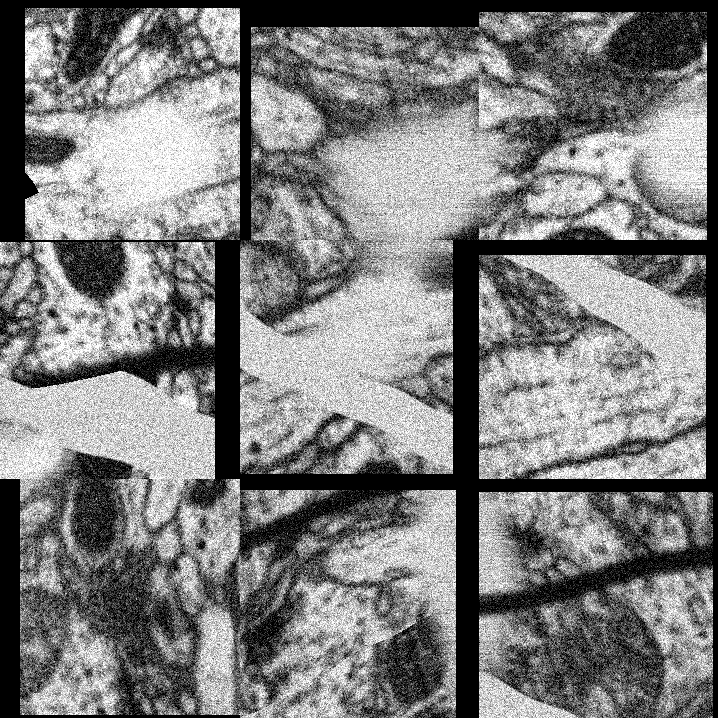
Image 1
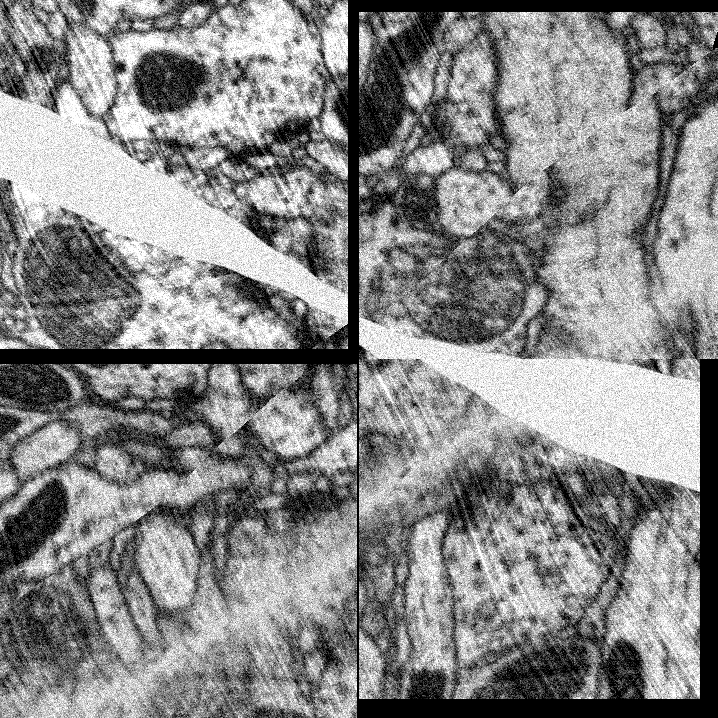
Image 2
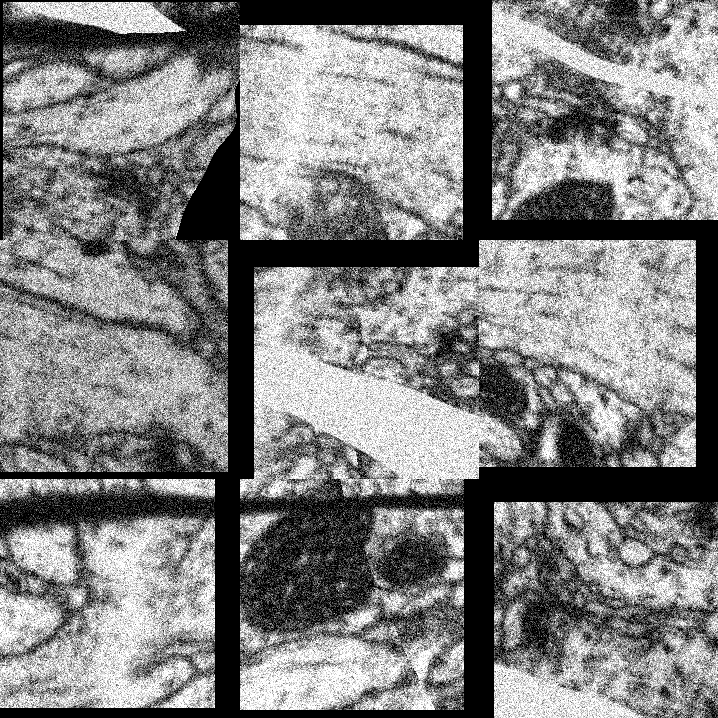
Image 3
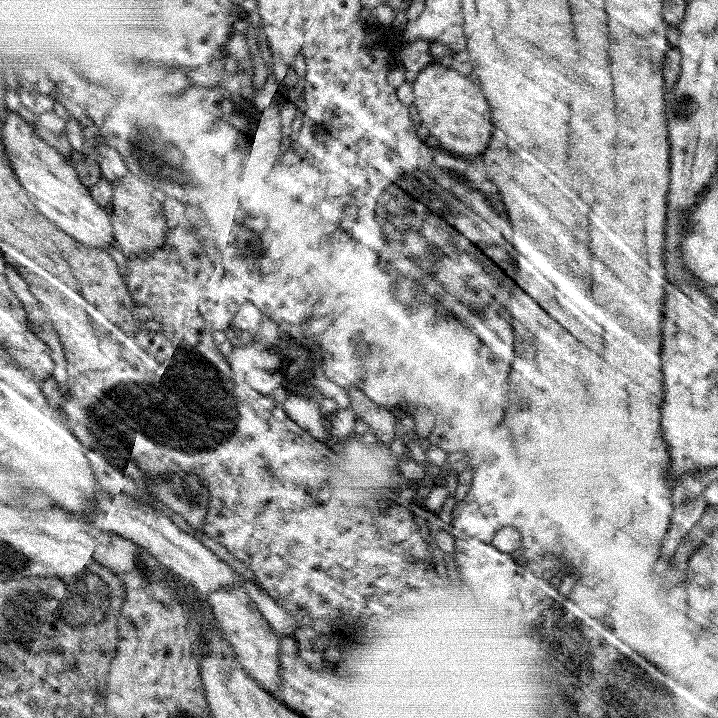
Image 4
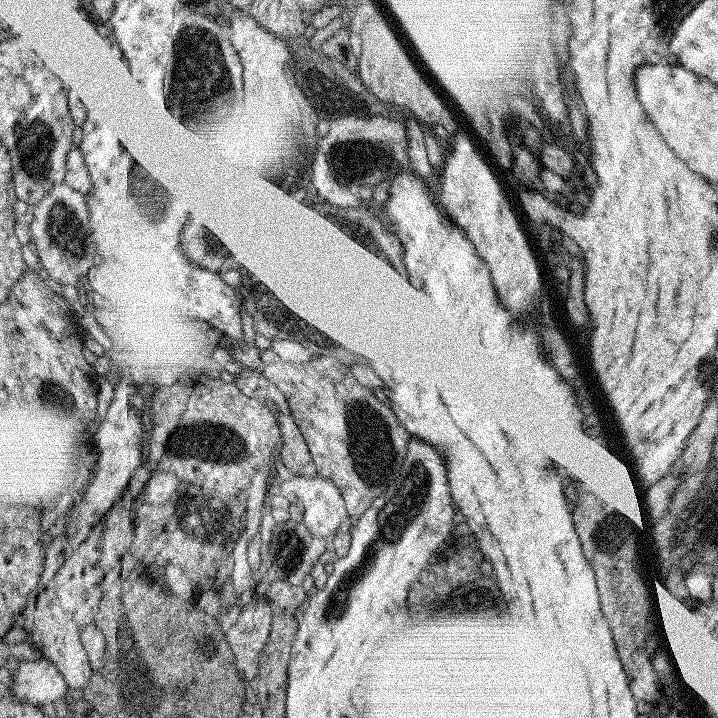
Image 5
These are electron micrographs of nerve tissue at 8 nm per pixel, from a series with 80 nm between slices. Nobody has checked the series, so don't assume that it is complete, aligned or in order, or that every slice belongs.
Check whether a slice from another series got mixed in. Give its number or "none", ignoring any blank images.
5

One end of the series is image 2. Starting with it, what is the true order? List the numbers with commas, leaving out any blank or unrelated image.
2, 1, 3, 4

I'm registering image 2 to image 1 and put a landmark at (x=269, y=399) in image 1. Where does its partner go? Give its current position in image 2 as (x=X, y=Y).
(x=671, y=503)

